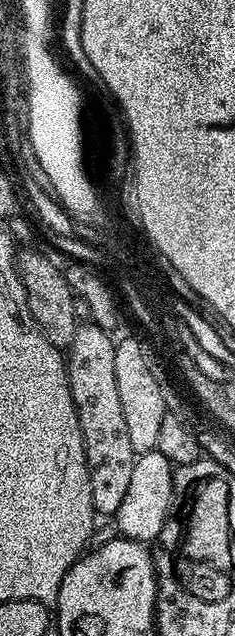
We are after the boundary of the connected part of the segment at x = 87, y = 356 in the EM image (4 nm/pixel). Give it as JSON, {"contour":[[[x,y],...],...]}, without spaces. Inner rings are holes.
{"contour":[[[93,322],[86,323],[80,323],[76,327],[75,337],[65,352],[65,363],[69,390],[83,435],[93,506],[100,517],[111,518],[121,502],[125,502],[125,490],[129,490],[129,478],[133,478],[137,453],[133,446],[129,446],[129,429],[125,427],[125,413],[121,410],[121,397],[117,394],[112,333],[106,328],[99,328]]]}

